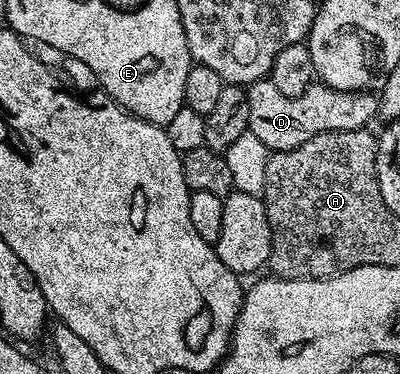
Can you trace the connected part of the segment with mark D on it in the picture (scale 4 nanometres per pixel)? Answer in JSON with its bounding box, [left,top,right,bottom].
[245,78,378,153]

